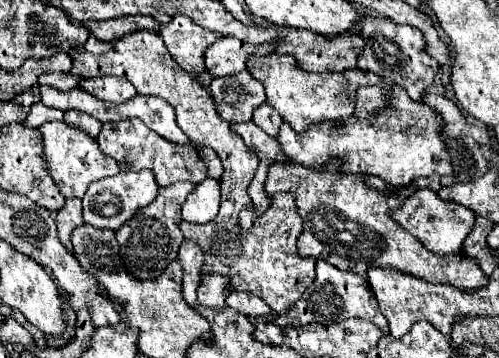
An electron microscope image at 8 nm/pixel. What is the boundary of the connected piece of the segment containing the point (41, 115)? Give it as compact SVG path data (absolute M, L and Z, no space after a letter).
M34 103L24 125L26 125L26 127L40 127L40 125L44 125L44 123L48 123L48 121L54 121L54 119L56 119L56 121L62 121L62 117L64 117L64 111L46 107L44 103Z

